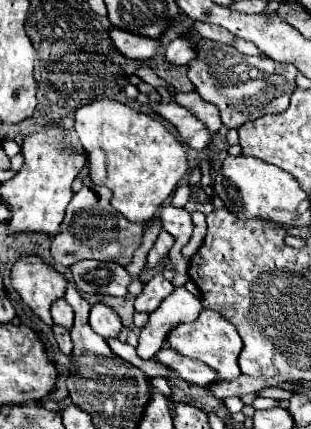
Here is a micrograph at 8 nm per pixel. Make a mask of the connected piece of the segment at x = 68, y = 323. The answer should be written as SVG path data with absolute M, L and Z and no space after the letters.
M59 298L59 302L55 302L55 306L51 306L51 316L53 316L53 324L61 324L67 330L71 330L73 314L71 314L71 306L67 304L65 298Z

